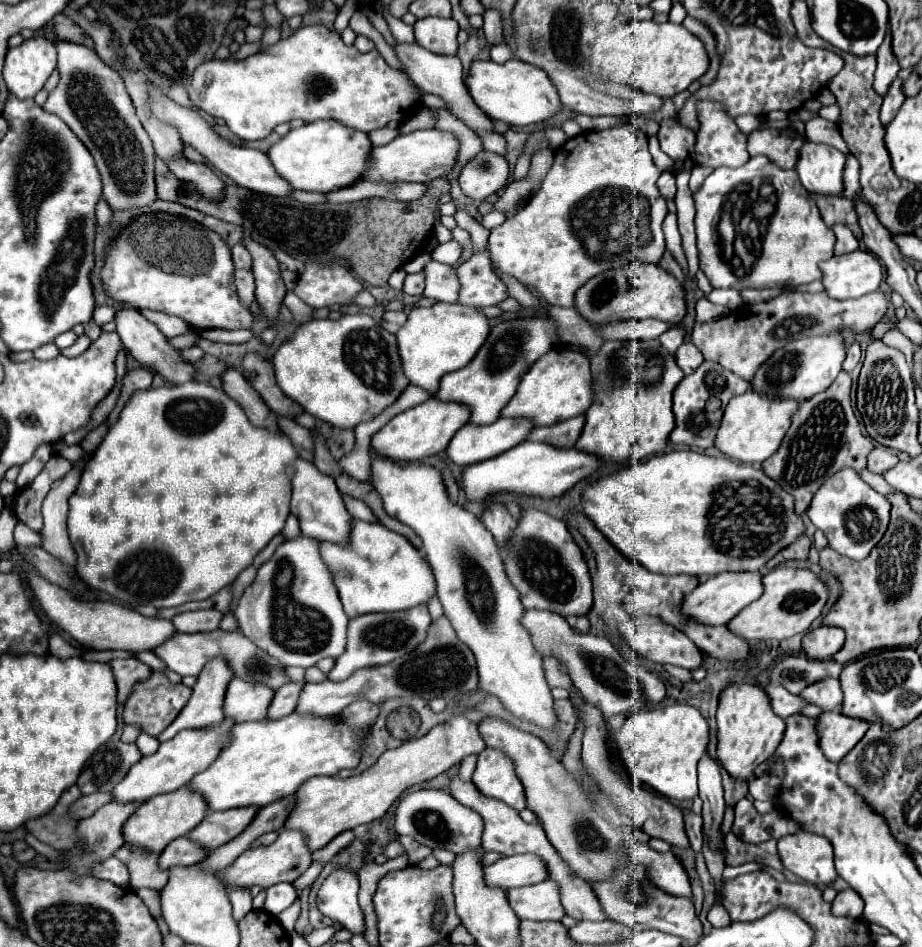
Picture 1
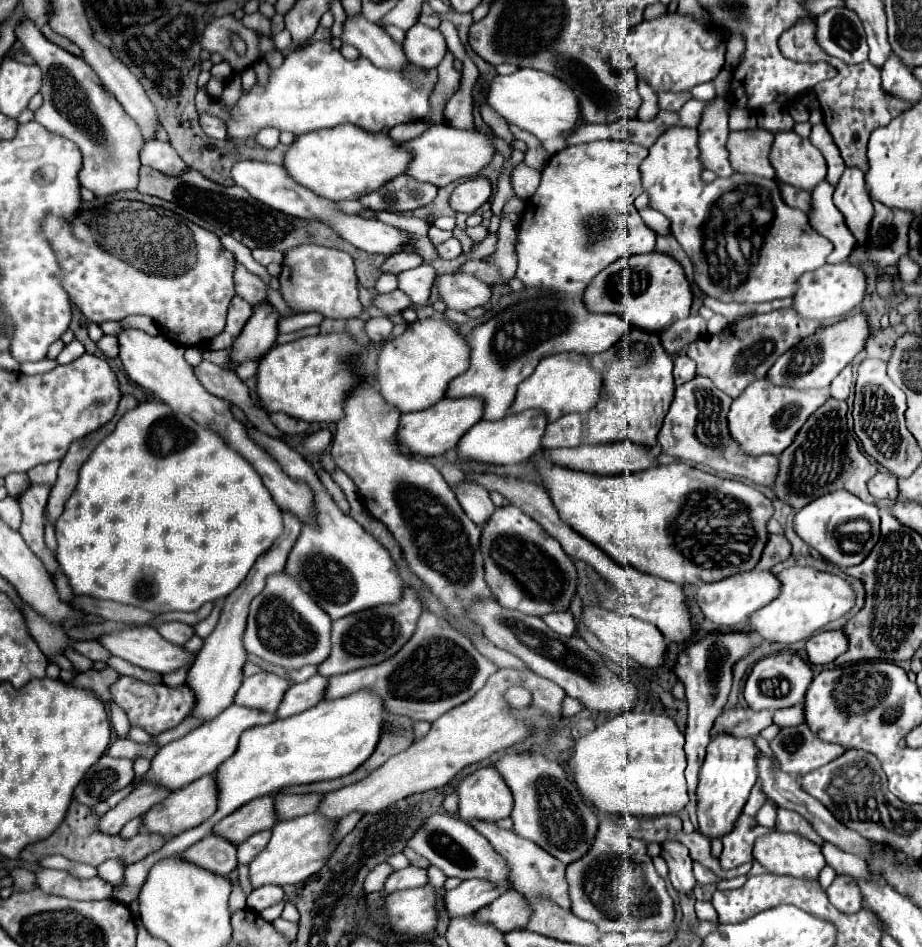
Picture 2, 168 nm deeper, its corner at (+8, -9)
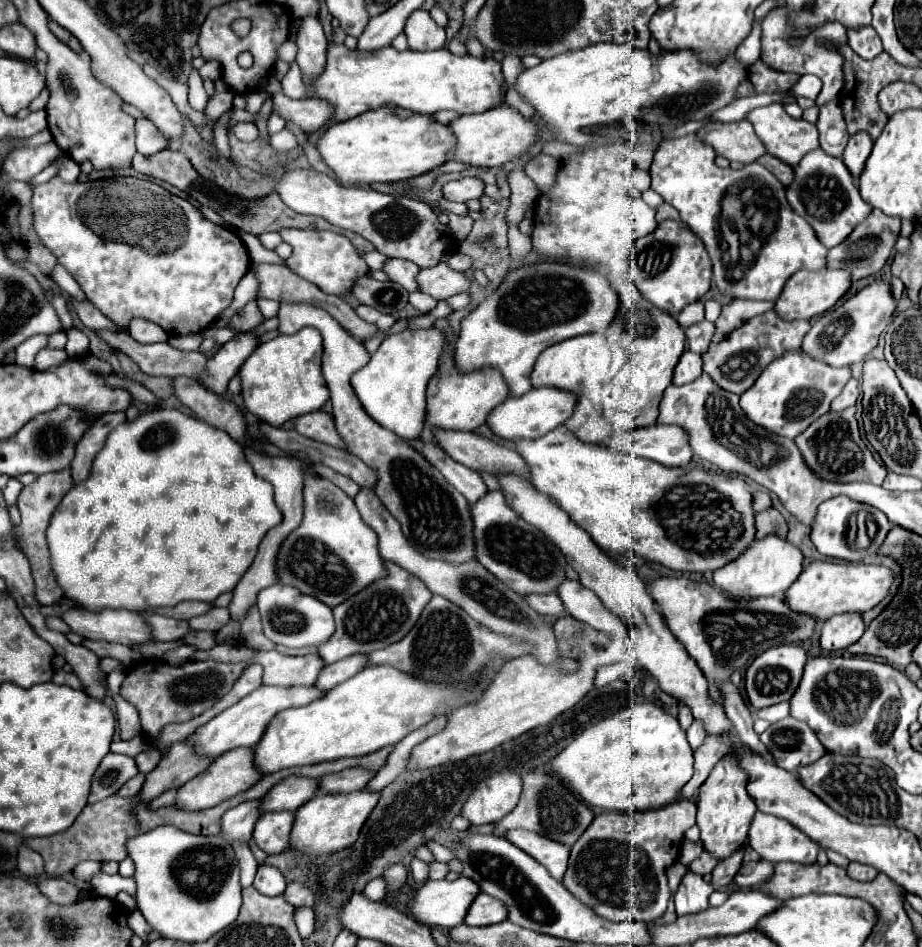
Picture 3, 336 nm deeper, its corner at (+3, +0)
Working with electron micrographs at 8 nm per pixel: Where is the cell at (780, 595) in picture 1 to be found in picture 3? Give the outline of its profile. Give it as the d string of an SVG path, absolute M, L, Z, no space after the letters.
M815 560L803 568L801 576L785 592L785 602L795 612L815 616L817 622L825 622L835 614L867 612L887 596L891 586L891 572L885 566L873 564L831 564Z

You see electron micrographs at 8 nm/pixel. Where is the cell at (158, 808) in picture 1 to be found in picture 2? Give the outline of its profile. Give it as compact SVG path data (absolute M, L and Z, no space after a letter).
M206 775L200 777L198 781L192 781L190 785L172 791L162 803L154 805L146 815L144 815L144 829L150 829L150 833L164 833L164 835L178 835L186 829L192 829L200 823L204 823L210 815L214 815L218 807L218 787L216 787L216 775Z

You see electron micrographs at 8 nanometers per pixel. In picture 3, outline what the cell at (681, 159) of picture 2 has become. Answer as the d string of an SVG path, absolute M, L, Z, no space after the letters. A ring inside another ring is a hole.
M697 134L667 138L655 152L651 164L651 188L679 212L681 222L705 244L713 264L713 282L719 292L731 298L777 300L781 288L785 288L785 282L797 270L825 268L827 248L817 240L809 222L801 220L801 216L789 208L783 184L757 162L741 170L723 170L715 166L715 152L711 150L713 148L705 148L705 144L697 144ZM747 182L753 182L755 192L765 192L765 196L773 192L777 202L771 202L771 210L757 210L757 204L749 206L737 220L731 220L723 214L727 190L733 190L731 184Z

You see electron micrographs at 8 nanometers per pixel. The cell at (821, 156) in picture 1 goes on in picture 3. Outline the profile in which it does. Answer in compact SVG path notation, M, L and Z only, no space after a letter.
M769 104L769 106L763 106L763 108L755 108L751 110L747 116L745 116L753 128L755 128L755 134L759 136L759 140L765 144L767 152L775 158L779 158L781 162L789 164L789 166L797 166L801 162L801 158L807 154L807 152L813 152L819 148L819 140L817 140L817 126L815 124L809 124L807 120L795 120L791 118L781 104Z

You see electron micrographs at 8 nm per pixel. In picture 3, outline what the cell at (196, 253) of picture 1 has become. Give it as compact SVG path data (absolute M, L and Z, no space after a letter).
M51 178L49 182L39 184L39 186L33 188L33 212L35 212L35 232L37 232L39 240L55 254L59 264L65 266L65 270L77 280L77 284L83 288L87 300L101 314L105 314L109 320L113 320L121 328L127 328L131 318L141 316L145 320L151 320L151 322L159 324L171 336L199 334L205 328L209 328L223 310L227 310L231 306L233 290L239 284L239 280L249 272L249 266L251 266L249 252L247 252L245 244L241 242L241 238L233 230L209 222L207 218L203 218L203 214L191 202L187 202L187 200L183 200L179 196L173 196L171 192L167 192L165 188L161 188L159 184L149 182L149 180L139 180L139 178L109 178L109 180L93 180L93 182L85 182L85 184L83 182L65 184L59 178Z

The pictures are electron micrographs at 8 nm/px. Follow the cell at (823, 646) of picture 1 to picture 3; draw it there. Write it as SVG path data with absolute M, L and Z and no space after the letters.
M857 612L839 614L823 624L819 642L823 650L841 650L857 642L863 636L863 632L865 632L865 624L861 620L861 614Z

